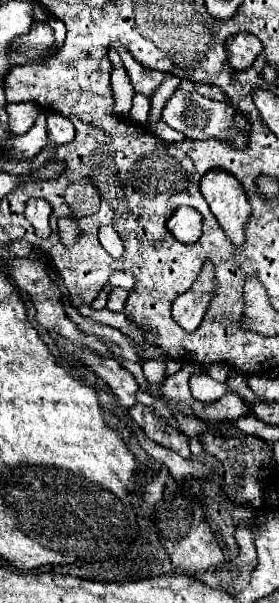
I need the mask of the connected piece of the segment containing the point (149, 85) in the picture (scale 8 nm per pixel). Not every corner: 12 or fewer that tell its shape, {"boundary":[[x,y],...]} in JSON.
{"boundary":[[121,42],[121,56],[135,92],[151,96],[165,74],[139,64]]}

